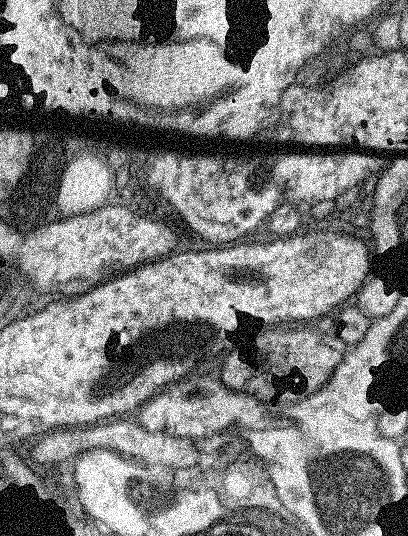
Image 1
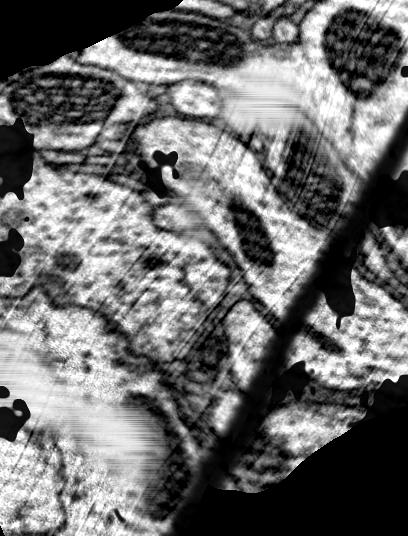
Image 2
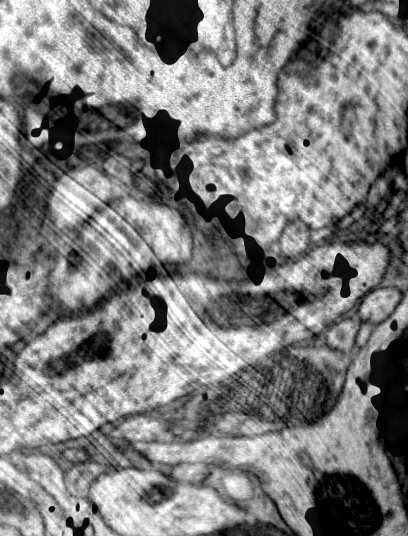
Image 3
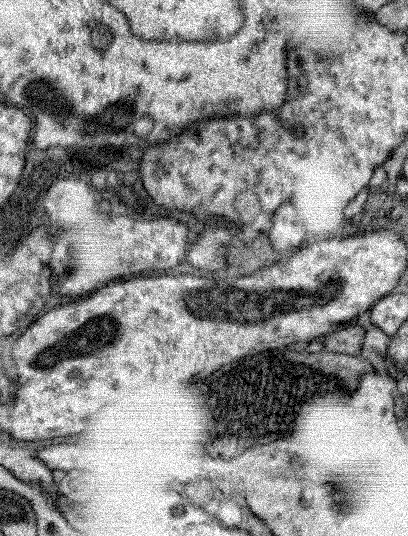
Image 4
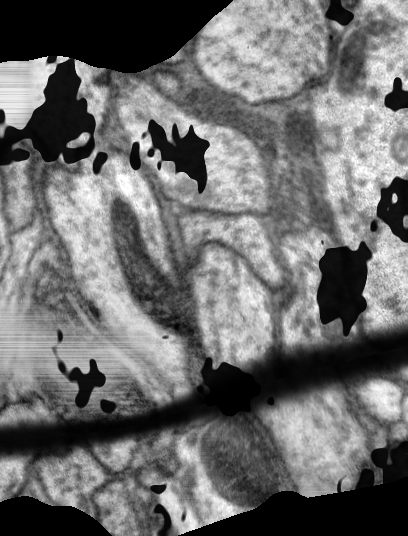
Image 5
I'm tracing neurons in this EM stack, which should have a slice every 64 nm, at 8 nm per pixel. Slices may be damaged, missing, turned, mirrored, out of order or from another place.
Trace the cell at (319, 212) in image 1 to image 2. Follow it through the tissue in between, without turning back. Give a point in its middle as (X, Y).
(129, 181)

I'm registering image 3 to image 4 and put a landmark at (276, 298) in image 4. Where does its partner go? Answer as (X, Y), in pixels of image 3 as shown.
(288, 298)

